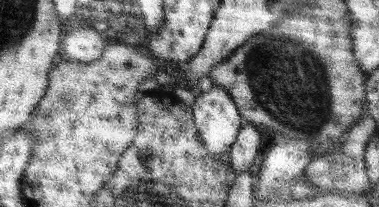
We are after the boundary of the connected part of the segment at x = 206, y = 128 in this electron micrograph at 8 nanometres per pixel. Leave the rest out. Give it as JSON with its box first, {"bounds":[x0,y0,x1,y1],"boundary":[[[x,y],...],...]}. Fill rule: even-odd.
{"bounds":[194,86,243,155],"boundary":[[[215,86],[196,93],[194,121],[209,152],[221,155],[237,143],[243,117],[225,88]]]}

